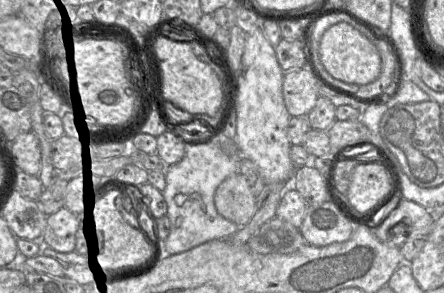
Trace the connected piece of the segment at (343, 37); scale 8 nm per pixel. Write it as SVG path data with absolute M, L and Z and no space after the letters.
M341 22L322 35L319 54L325 71L334 79L359 86L374 82L381 73L381 57L375 45L359 30Z

